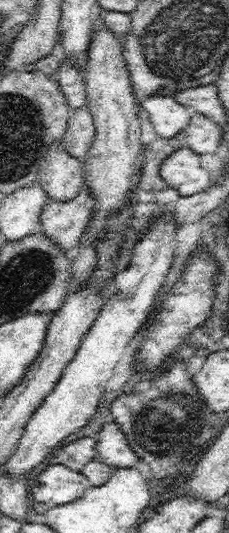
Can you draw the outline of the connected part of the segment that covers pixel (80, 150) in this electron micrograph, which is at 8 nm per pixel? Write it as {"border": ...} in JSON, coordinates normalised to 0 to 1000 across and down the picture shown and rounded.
{"border":[[[319,203],[266,270],[328,296],[362,302],[397,280],[419,242],[389,203]]]}

